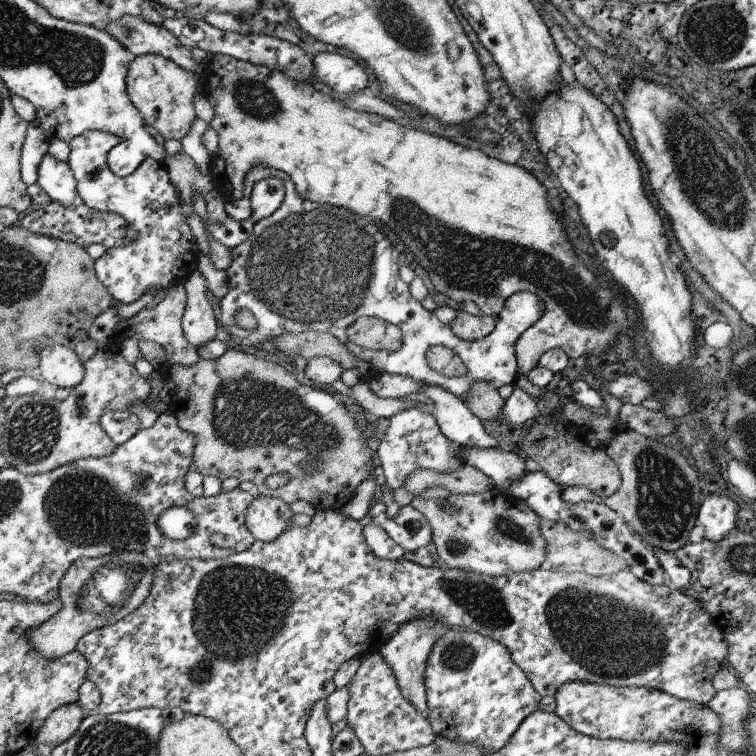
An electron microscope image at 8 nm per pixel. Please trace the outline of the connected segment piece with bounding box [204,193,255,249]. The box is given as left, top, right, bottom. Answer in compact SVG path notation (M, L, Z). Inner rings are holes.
M213 193L204 196L208 212L206 230L212 234L212 238L229 249L248 240L252 234L255 220L251 218L245 218L242 221L234 220L229 214L226 214L226 203L220 202L221 195L218 194L217 199L212 195Z

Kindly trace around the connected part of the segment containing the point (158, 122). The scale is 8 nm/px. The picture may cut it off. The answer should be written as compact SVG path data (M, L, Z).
M158 54L134 56L128 68L128 96L142 113L148 126L156 128L164 141L170 138L182 140L191 132L192 122L196 122L198 115L198 111L194 109L198 84L202 84L199 74L194 74Z

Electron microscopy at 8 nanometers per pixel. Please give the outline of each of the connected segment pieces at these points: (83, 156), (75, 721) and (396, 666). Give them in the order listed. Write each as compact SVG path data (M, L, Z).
M84 131L82 135L76 135L69 142L70 154L67 163L76 179L79 200L100 212L114 212L122 216L130 224L130 228L136 230L138 234L134 242L128 242L120 248L109 248L95 260L95 275L110 290L115 303L128 304L142 298L142 295L152 288L156 292L166 291L174 284L184 282L197 268L200 268L201 251L200 240L195 239L191 228L186 224L186 218L180 210L180 200L178 200L176 189L172 186L162 162L146 158L130 176L125 177L116 176L110 171L106 156L119 142L121 142L121 137L106 131Z
M77 702L56 708L40 727L39 734L36 735L35 744L48 744L50 748L56 748L58 744L64 744L84 720L82 706Z
M424 616L424 618L412 618L410 622L402 624L396 634L383 644L380 650L383 659L388 663L388 666L394 671L396 680L398 681L398 688L402 692L402 696L419 709L424 710L427 706L426 685L424 682L424 670L426 670L426 660L428 654L432 650L432 645L438 638L444 636L446 632L450 632L454 626L446 626L442 622L438 622L434 616Z

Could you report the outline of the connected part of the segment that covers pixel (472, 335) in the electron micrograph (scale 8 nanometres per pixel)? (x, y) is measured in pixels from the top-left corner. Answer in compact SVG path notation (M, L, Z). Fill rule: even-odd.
M457 311L456 317L449 325L452 328L452 332L454 332L460 340L472 342L484 338L484 336L488 336L488 333L494 330L496 321L496 318L492 315L472 315L465 311Z

